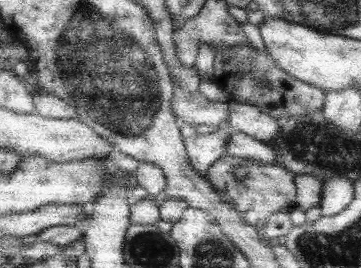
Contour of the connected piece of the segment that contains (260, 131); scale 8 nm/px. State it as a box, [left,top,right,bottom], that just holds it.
[228,102,281,144]

